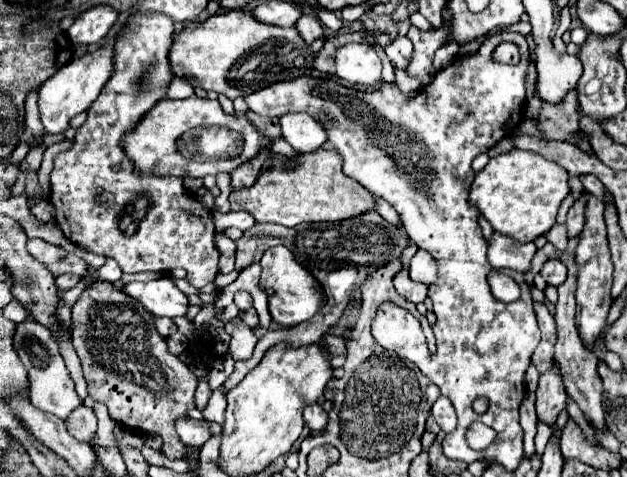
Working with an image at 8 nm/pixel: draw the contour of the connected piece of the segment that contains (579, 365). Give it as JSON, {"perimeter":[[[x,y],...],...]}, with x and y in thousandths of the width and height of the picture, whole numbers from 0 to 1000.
{"perimeter":[[[911,499],[904,520],[892,532],[879,512],[869,512],[863,524],[856,524],[853,532],[853,545],[848,545],[847,564],[836,574],[839,595],[848,604],[852,602],[852,581],[863,562],[866,549],[874,543],[890,543],[907,562],[907,579],[904,587],[898,591],[898,600],[892,600],[892,633],[885,642],[885,675],[888,675],[888,721],[885,721],[885,763],[892,771],[892,784],[898,788],[898,801],[901,801],[901,813],[904,813],[904,826],[917,839],[917,847],[927,855],[930,872],[943,885],[946,897],[959,901],[959,906],[971,906],[968,889],[965,889],[965,855],[959,847],[962,839],[962,805],[955,797],[955,784],[952,784],[952,746],[939,742],[939,734],[927,721],[923,704],[920,704],[920,688],[917,688],[917,608],[920,608],[920,570],[923,570],[923,558],[917,549],[917,520],[923,512],[923,499]]]}

